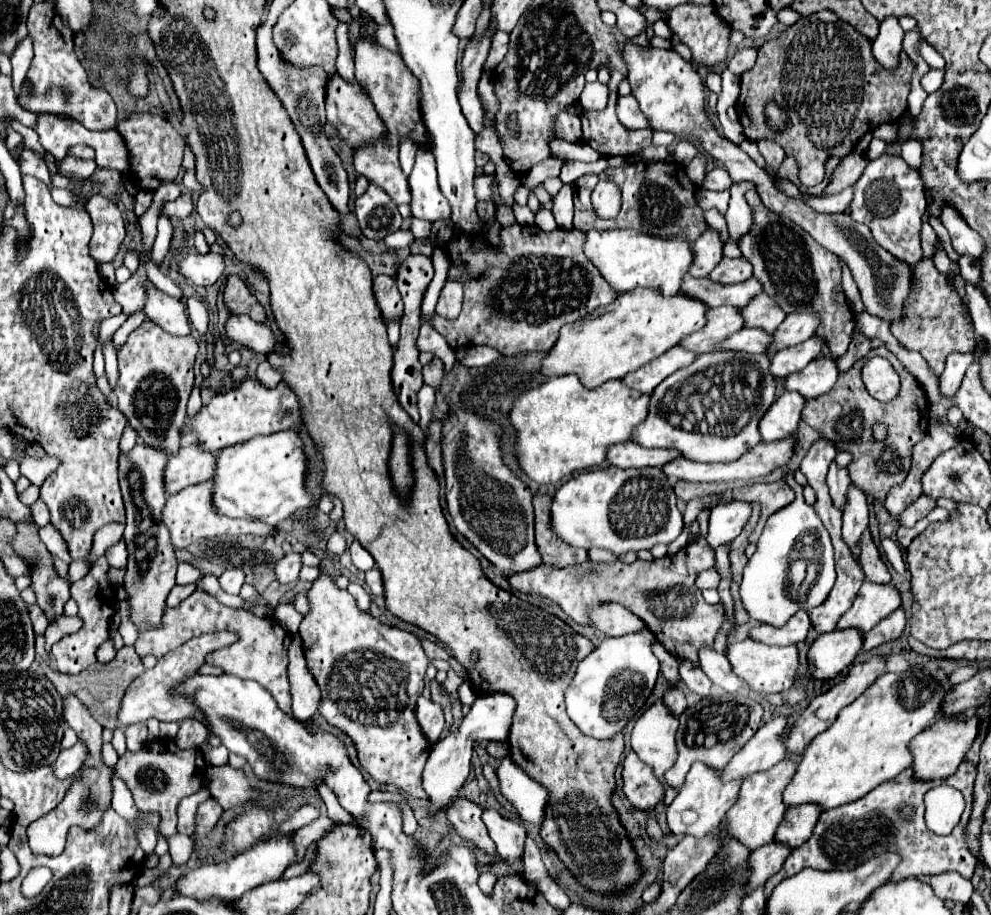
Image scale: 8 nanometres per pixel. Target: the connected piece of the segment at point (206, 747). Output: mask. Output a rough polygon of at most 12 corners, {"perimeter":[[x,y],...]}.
{"perimeter":[[209,737],[200,750],[213,766],[227,764],[229,751],[225,746],[212,747]]}

